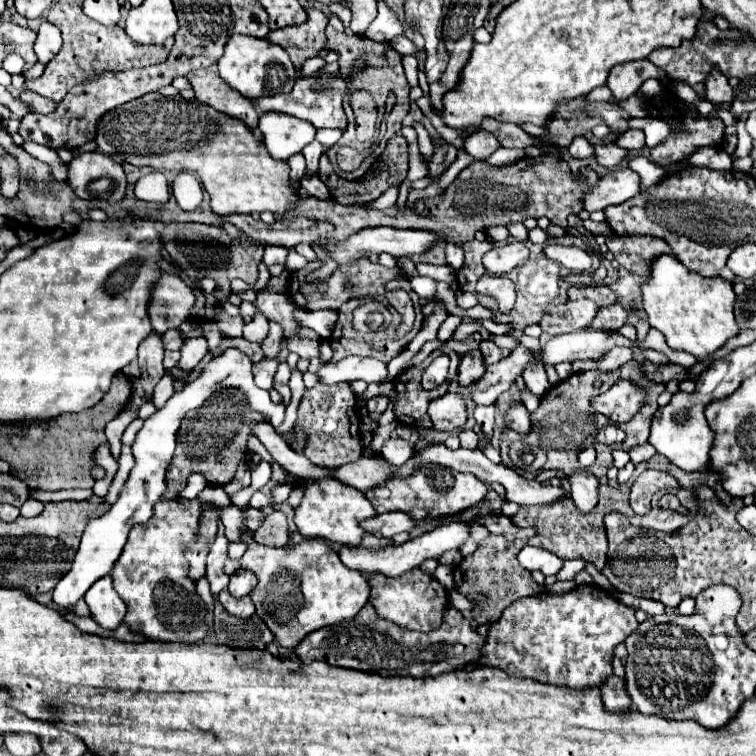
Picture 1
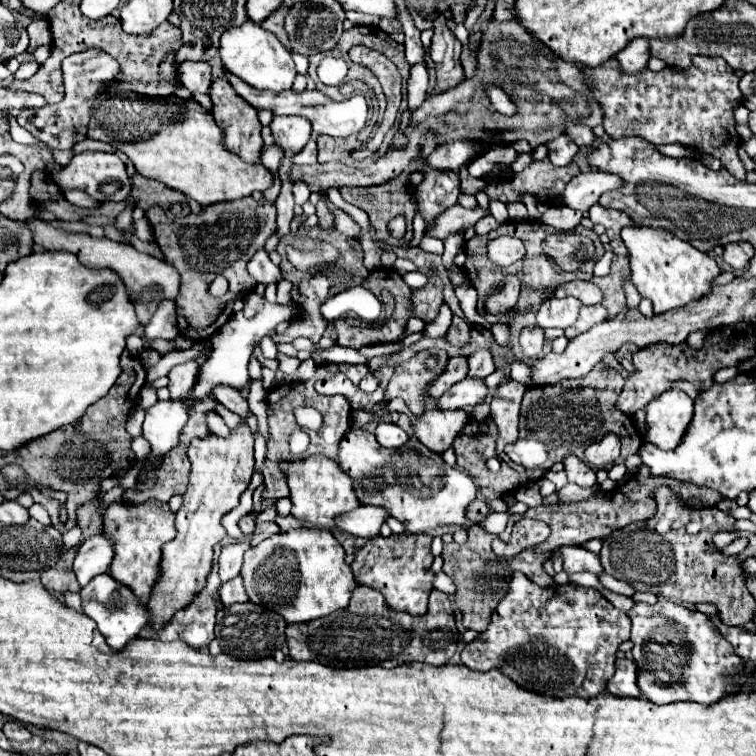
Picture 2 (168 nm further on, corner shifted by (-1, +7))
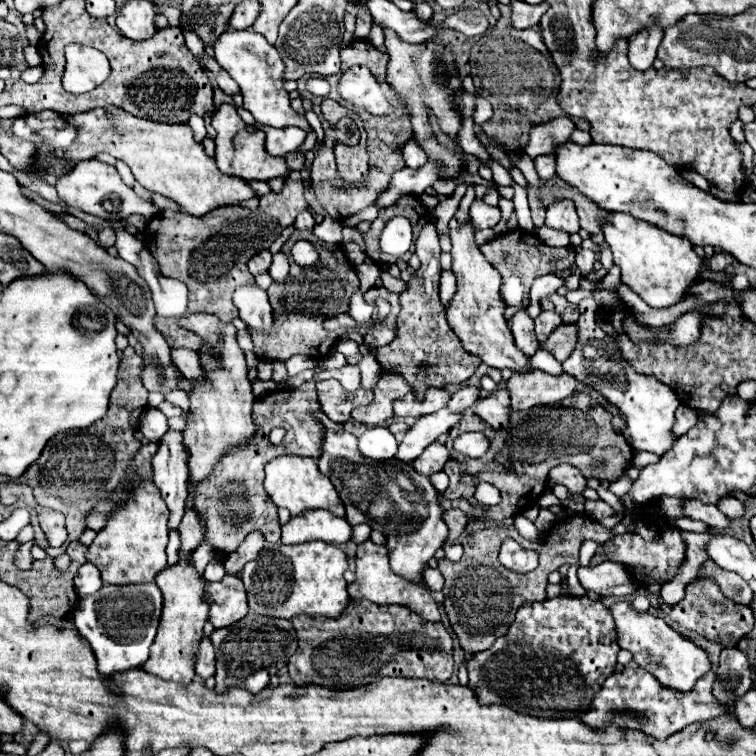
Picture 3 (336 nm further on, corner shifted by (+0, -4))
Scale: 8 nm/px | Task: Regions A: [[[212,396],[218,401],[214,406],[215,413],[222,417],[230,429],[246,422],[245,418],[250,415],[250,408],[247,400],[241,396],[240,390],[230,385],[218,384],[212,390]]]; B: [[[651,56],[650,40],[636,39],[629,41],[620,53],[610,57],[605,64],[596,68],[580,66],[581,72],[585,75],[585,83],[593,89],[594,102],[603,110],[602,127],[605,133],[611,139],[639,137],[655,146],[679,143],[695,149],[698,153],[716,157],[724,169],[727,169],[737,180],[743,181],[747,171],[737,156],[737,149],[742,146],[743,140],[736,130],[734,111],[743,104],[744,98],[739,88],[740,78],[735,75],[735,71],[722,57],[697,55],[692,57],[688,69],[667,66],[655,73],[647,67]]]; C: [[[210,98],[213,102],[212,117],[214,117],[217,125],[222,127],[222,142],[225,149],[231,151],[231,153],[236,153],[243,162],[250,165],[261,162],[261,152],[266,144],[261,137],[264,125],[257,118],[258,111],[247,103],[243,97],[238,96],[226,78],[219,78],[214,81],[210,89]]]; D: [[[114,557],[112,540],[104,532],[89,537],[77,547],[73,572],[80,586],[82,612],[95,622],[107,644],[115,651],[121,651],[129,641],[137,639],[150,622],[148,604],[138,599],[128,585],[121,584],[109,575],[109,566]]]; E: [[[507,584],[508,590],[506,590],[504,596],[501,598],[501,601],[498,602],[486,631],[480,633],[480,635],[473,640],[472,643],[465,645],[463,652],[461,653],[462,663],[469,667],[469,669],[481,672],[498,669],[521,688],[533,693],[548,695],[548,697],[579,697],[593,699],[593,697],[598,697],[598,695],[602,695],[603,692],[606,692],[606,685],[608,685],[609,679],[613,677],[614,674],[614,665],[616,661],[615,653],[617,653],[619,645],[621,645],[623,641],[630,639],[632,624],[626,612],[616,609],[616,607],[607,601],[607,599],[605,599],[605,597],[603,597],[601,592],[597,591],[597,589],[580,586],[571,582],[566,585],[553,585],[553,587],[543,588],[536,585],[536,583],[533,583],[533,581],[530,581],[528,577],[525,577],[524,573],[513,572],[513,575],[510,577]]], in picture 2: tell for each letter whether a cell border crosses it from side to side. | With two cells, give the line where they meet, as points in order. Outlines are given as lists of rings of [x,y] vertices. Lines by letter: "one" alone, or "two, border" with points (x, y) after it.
A: two, border (218, 402), (231, 410), (244, 418)
B: two, border (616, 56), (615, 58), (620, 68), (626, 73), (634, 74), (646, 67)
C: one
D: two, border (107, 572), (97, 574), (80, 588)
E: one

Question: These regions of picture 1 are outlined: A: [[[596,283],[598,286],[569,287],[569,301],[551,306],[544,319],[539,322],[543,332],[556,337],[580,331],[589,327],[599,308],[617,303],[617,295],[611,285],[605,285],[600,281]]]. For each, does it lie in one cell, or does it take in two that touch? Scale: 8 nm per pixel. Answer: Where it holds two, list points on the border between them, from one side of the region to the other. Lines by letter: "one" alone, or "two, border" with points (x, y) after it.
A: two, border (569, 301), (589, 298), (599, 307)

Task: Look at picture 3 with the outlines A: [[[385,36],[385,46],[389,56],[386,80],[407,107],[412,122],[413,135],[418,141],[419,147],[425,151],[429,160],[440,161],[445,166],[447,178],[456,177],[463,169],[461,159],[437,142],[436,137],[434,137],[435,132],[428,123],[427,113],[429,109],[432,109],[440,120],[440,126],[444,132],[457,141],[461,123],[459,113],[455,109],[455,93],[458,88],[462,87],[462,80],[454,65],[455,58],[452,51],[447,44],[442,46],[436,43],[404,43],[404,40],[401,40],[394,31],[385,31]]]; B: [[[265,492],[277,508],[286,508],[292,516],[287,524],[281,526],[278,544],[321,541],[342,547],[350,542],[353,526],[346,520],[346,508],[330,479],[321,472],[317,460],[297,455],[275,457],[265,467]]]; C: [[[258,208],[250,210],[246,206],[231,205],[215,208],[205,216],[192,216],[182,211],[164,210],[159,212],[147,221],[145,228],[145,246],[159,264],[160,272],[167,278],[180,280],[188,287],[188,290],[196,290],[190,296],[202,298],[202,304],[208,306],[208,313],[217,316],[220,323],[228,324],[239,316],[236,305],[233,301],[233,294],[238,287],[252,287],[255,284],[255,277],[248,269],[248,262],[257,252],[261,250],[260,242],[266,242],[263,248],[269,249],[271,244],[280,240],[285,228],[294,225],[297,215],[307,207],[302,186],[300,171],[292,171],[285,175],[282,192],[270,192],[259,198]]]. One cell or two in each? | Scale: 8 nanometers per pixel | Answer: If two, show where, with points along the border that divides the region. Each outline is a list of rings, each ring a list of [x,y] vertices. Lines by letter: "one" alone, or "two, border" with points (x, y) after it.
A: one
B: two, border (292, 517), (306, 510), (318, 508), (328, 509), (333, 514), (344, 517)
C: one

